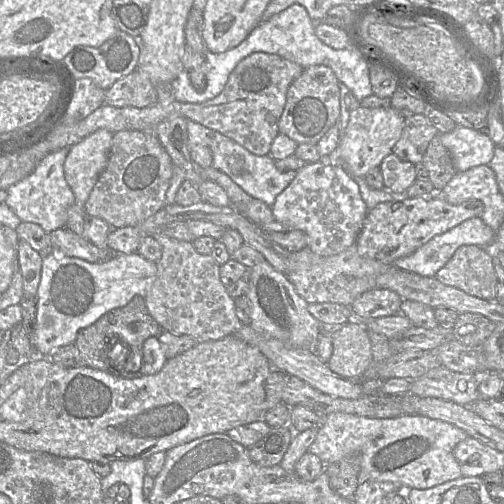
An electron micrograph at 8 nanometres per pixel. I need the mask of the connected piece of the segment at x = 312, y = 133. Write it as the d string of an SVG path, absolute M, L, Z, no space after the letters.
M313 65L304 68L301 75L288 87L286 103L278 123L278 131L297 144L317 144L340 117L339 80L331 68Z

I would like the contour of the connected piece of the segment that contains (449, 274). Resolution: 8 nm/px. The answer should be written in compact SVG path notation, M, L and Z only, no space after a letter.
M477 245L461 246L437 272L436 278L471 296L494 301L497 299L498 284L493 264L495 252Z

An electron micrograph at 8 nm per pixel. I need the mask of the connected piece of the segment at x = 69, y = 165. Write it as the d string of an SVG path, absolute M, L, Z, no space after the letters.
M99 129L71 146L64 163L64 175L77 204L85 205L104 170L112 138L111 131Z

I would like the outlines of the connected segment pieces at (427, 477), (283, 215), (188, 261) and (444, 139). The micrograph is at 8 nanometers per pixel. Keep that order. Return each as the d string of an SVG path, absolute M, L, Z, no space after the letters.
M334 412L327 414L309 451L325 465L359 452L362 465L358 483L366 480L390 481L408 488L427 489L462 476L453 450L468 434L453 424L420 414L394 418L369 418Z
M321 161L301 167L271 208L275 220L303 231L308 238L306 248L321 256L339 254L355 244L369 211L358 184L345 168Z
M163 234L152 236L161 244L163 254L156 262L157 276L145 296L145 302L150 314L161 325L163 331L176 335L189 335L201 343L232 335L239 326L243 325L236 315L235 299L228 294L227 287L220 279L221 265L211 254L200 254L190 241L180 241Z
M456 126L452 131L441 134L440 140L449 151L457 172L464 172L480 165L488 165L494 156L496 145L485 131Z

